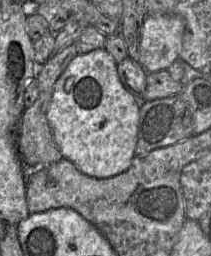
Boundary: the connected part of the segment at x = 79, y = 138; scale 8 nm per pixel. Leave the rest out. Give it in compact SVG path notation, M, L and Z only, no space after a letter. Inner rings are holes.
M105 48L78 54L57 80L47 112L48 123L62 158L72 162L80 172L94 178L109 178L126 171L135 156L140 104L122 84L117 63ZM67 81L72 82L71 90L65 89Z

